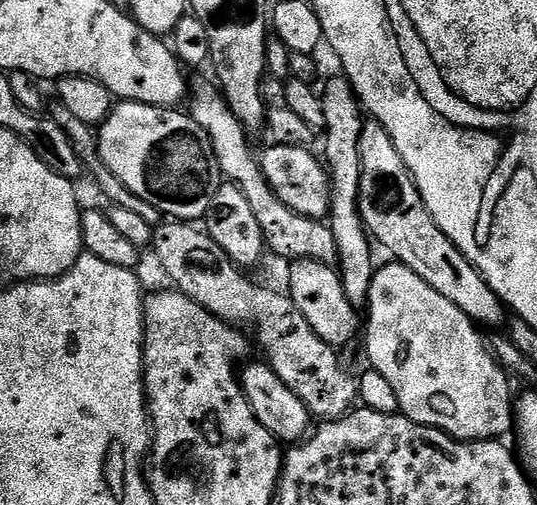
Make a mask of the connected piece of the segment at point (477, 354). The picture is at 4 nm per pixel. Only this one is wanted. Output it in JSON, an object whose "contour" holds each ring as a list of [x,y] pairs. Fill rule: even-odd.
{"contour":[[[380,264],[373,275],[373,283],[369,287],[365,306],[365,337],[367,333],[367,357],[371,360],[370,368],[376,369],[393,386],[393,392],[397,394],[399,413],[408,417],[413,423],[428,425],[441,430],[442,433],[449,433],[457,441],[493,441],[506,438],[506,433],[510,434],[513,429],[513,396],[511,397],[511,385],[507,382],[509,374],[495,357],[492,346],[488,342],[487,345],[483,342],[483,337],[479,334],[482,333],[480,326],[471,321],[469,315],[465,315],[465,311],[461,311],[461,307],[449,303],[449,299],[445,299],[445,295],[441,295],[441,291],[433,291],[433,287],[429,287],[429,283],[425,283],[425,279],[421,279],[421,275],[417,275],[404,265],[390,264]]]}

